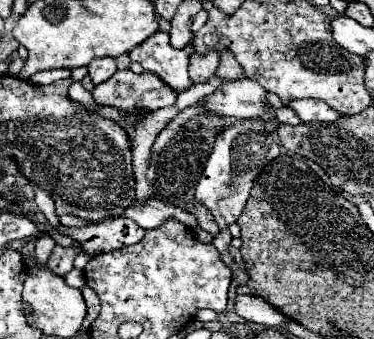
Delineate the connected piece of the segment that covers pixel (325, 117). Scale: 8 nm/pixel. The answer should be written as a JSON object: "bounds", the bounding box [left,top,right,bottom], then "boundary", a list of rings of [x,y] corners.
{"bounds":[289,99,343,123],"boundary":[[[297,99],[297,101],[291,101],[289,107],[291,107],[291,109],[301,117],[301,121],[305,121],[305,123],[311,123],[311,121],[327,121],[327,123],[331,123],[331,121],[337,121],[339,117],[343,117],[343,115],[335,113],[335,109],[331,109],[327,103],[323,103],[323,101],[319,101],[319,99]]]}

